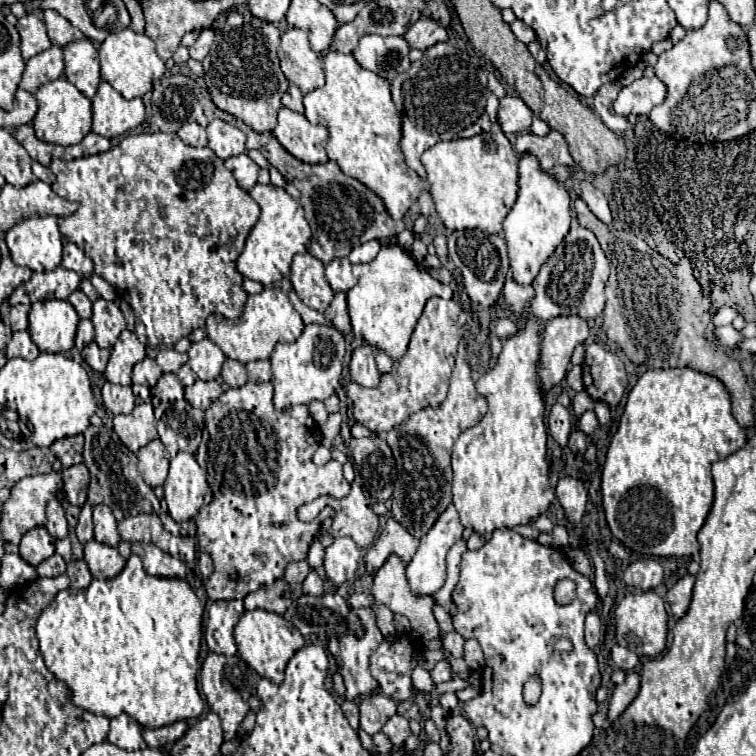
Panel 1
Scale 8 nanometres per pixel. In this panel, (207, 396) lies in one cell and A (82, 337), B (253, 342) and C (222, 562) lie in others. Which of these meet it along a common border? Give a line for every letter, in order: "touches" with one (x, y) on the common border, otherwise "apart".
A: apart
B: apart
C: touches (214, 400)

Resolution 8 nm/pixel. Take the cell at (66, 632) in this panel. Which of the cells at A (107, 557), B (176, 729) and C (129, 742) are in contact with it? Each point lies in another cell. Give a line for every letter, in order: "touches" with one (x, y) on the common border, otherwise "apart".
A: touches (111, 577)
B: touches (166, 724)
C: touches (130, 717)

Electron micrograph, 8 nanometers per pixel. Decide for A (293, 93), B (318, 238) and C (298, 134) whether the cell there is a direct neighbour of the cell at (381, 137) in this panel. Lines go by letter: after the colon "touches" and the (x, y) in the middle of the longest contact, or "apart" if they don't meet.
A: touches (303, 103)
B: touches (367, 187)
C: touches (324, 127)

